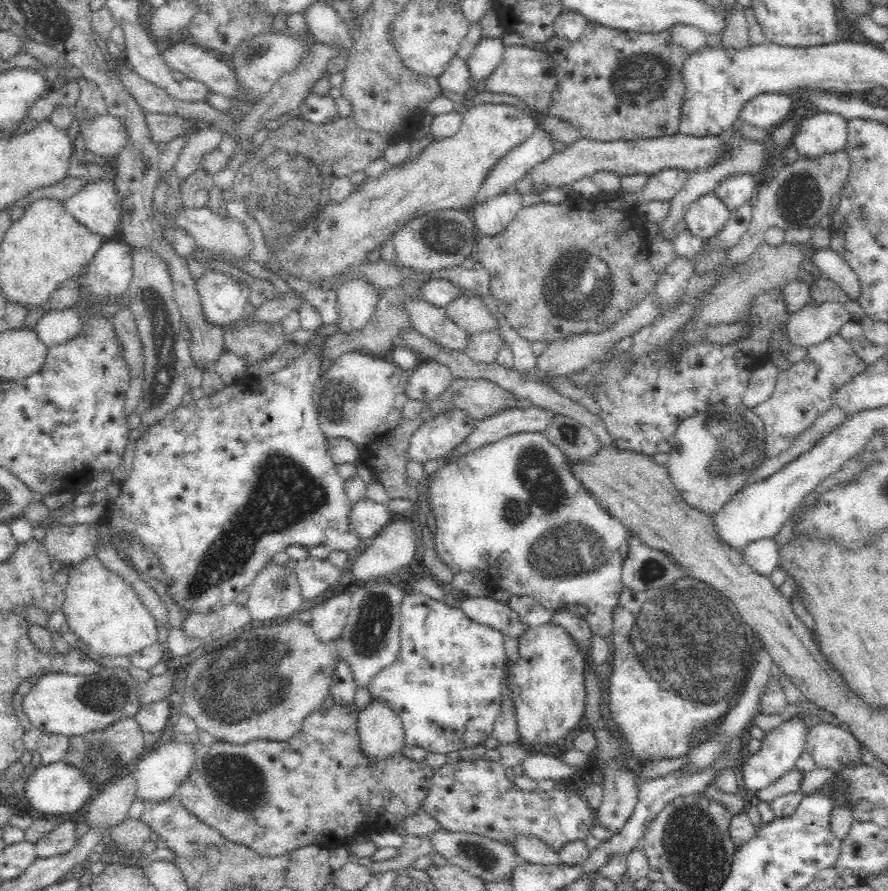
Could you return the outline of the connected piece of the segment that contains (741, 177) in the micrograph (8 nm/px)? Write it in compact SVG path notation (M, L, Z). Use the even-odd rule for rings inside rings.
M751 172L728 176L717 186L714 186L713 194L731 211L756 196L759 185L757 179Z

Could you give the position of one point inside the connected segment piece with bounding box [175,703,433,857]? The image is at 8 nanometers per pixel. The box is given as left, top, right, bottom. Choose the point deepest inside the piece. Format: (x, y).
(335, 793)

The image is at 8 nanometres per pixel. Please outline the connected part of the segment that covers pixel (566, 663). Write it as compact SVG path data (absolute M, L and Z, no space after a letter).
M547 623L541 626L536 626L535 628L528 629L519 638L519 651L520 651L520 662L513 664L508 662L510 667L510 687L514 689L514 707L516 707L516 718L518 722L519 732L520 732L520 742L527 747L534 746L535 744L540 744L542 746L548 744L554 744L559 738L565 737L569 732L576 727L579 722L584 717L585 702L586 702L586 687L585 687L585 674L584 671L584 656L582 656L581 649L578 647L576 640L563 628L553 623Z

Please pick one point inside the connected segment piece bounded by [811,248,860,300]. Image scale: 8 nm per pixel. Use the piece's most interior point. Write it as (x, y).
(834, 267)

